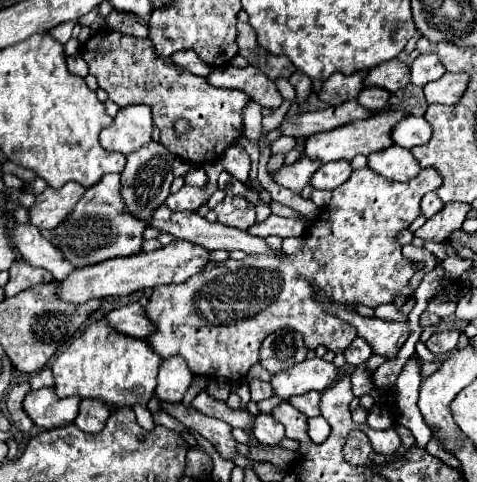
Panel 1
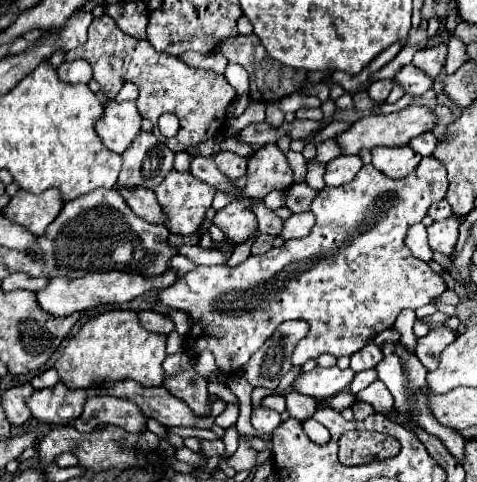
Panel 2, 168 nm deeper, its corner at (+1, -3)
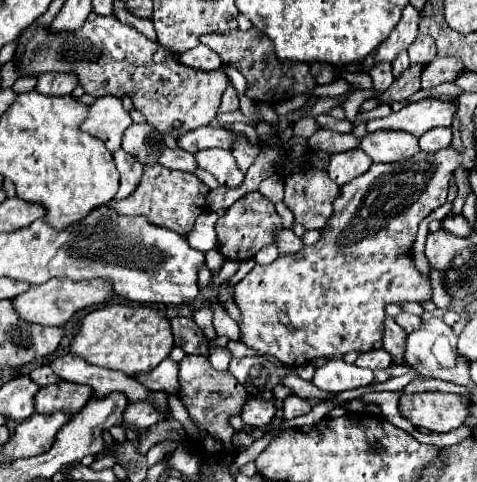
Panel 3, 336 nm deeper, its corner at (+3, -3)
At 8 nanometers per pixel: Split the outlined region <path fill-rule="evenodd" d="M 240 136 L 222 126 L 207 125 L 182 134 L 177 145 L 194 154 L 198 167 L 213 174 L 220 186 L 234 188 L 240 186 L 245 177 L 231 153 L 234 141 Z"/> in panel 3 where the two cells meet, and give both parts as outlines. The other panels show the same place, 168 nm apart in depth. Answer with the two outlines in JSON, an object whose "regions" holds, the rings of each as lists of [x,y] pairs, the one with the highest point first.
{"regions":[[[[207,125],[182,134],[182,136],[177,139],[177,145],[180,149],[191,152],[191,154],[194,155],[199,152],[199,150],[207,148],[217,147],[231,150],[234,148],[234,141],[240,136],[239,133],[228,130],[222,126],[220,128],[214,128],[211,125]]],[[[207,148],[194,155],[199,168],[213,174],[220,186],[234,188],[240,186],[245,173],[238,168],[231,150]]]]}

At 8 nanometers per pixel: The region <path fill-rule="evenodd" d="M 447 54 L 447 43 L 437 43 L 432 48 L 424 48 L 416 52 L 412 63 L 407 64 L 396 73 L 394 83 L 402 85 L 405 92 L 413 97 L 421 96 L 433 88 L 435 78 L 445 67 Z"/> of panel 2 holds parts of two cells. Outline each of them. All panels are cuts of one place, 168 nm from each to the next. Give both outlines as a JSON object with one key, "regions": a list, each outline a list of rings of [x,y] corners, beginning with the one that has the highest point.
{"regions":[[[[437,43],[432,48],[424,48],[424,50],[416,52],[412,64],[435,79],[438,77],[439,71],[445,67],[447,54],[447,43]]],[[[409,63],[396,73],[395,82],[402,85],[407,94],[416,97],[432,89],[435,79],[428,76],[426,72],[419,70],[414,64]]]]}

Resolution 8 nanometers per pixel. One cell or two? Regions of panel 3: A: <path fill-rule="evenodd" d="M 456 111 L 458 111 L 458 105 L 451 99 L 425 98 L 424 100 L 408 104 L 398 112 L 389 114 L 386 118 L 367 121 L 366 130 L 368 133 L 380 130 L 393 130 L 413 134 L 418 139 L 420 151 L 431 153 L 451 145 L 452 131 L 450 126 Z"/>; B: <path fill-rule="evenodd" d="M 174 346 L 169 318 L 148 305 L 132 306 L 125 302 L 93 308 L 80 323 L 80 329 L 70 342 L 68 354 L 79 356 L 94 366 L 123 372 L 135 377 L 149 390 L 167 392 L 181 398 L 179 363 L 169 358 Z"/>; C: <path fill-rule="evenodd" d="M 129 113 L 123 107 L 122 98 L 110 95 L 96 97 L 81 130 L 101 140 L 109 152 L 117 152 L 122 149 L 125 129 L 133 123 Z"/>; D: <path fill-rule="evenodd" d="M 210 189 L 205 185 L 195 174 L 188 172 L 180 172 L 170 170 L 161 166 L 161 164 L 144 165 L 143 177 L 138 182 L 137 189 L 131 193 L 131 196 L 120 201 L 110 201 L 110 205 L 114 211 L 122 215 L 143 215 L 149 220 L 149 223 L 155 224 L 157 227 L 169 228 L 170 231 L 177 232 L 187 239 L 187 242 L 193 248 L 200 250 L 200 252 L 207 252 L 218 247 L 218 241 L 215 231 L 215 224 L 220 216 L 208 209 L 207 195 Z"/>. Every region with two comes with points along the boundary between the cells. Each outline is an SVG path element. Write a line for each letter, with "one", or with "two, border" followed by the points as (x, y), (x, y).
A: two, border (449, 127), (432, 127), (417, 138)
B: two, border (168, 357), (165, 357), (153, 369), (137, 373), (133, 376)
C: one
D: two, border (207, 209), (194, 220), (193, 226), (185, 236)

